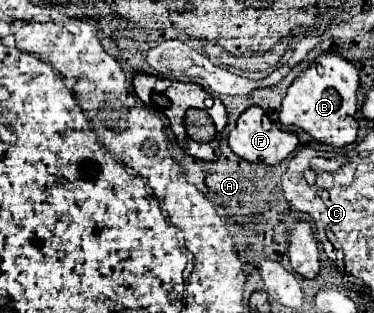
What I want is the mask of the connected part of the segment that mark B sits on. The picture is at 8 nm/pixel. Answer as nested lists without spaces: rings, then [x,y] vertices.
[[[338,53],[320,55],[318,61],[288,87],[280,109],[280,123],[300,127],[312,135],[314,141],[336,149],[352,145],[358,137],[358,87],[358,71],[350,61],[342,59]]]

